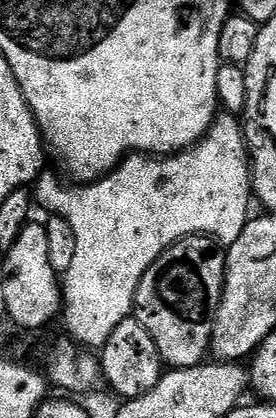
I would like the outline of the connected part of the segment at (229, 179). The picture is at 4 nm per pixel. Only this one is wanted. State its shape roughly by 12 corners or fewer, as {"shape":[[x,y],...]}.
{"shape":[[247,138],[197,143],[90,182],[40,172],[34,203],[77,238],[66,335],[102,350],[145,270],[186,236],[237,242]]}

